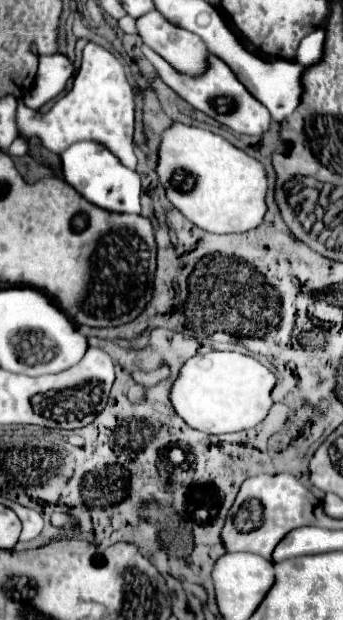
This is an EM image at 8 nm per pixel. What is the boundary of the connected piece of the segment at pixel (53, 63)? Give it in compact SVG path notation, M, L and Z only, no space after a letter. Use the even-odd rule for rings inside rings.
M64 54L42 56L34 86L30 88L30 92L26 92L24 104L32 110L40 110L46 102L56 98L66 88L66 82L72 74L74 66Z

